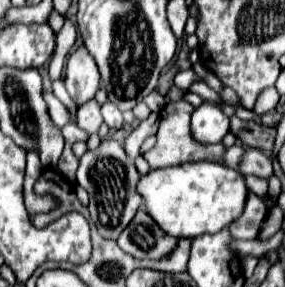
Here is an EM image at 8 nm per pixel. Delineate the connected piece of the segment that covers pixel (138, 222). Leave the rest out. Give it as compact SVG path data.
M141 206L131 224L119 236L117 244L123 248L123 252L139 260L161 260L175 250L177 240L167 236Z

